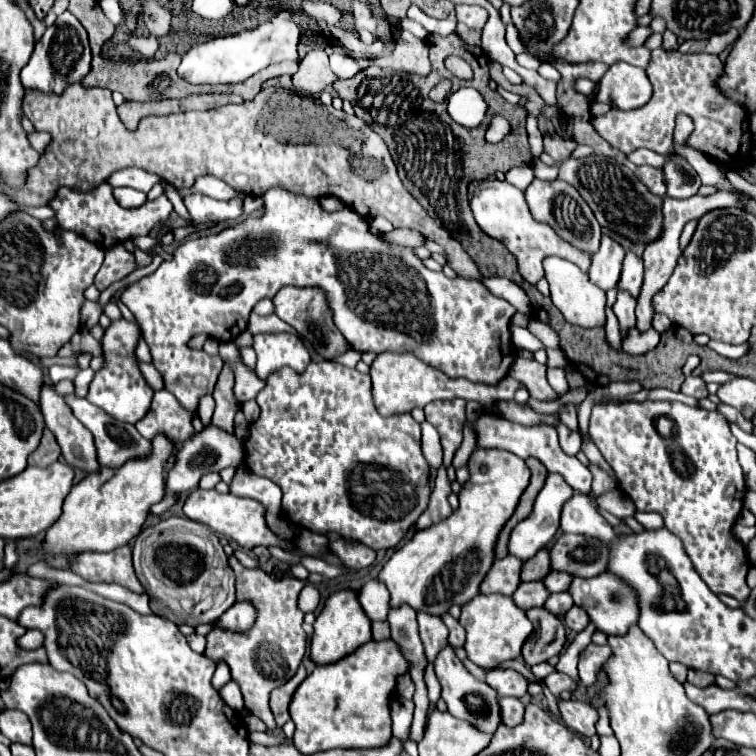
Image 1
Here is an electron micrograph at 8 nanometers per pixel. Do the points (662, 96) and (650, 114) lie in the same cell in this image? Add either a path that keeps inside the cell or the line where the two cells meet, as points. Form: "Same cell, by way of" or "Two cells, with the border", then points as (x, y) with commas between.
Same cell, by way of (659, 105)

